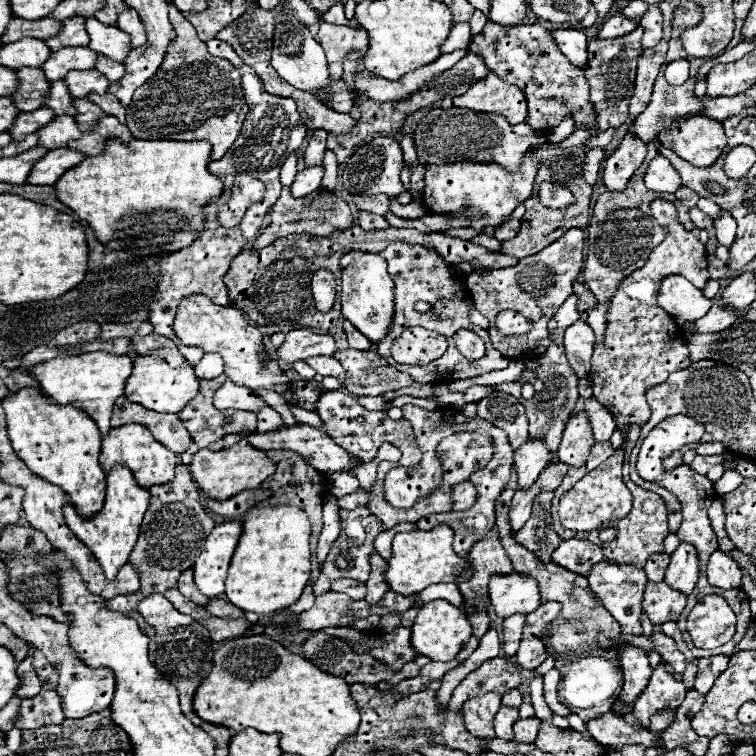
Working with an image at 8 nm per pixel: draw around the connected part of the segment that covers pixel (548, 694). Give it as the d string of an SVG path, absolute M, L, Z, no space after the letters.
M552 668L546 676L544 676L544 698L546 698L546 704L550 706L550 710L556 714L556 716L568 716L572 714L566 706L560 704L560 700L556 698L556 686L560 682L560 674L556 668Z

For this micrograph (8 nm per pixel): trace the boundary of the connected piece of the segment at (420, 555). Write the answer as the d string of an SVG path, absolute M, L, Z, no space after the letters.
M440 524L430 532L414 530L414 532L396 534L392 540L392 558L388 560L388 570L386 570L386 582L390 590L394 590L400 596L410 596L436 582L462 584L470 580L472 566L466 558L460 558L454 552L452 540L454 532L446 524Z

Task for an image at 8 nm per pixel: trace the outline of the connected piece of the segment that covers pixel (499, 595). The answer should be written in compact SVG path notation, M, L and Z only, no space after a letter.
M518 572L510 576L492 576L490 600L498 618L512 614L530 614L540 606L540 592L532 578Z

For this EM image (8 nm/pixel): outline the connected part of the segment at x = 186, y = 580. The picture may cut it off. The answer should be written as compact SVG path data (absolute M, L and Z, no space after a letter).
M186 570L186 572L180 576L180 580L178 580L178 590L180 590L186 598L190 598L194 604L198 604L198 606L206 606L206 604L210 602L210 598L204 596L204 594L196 588L196 584L194 584L194 580L192 580L192 570Z

